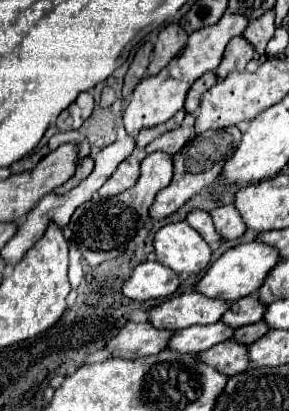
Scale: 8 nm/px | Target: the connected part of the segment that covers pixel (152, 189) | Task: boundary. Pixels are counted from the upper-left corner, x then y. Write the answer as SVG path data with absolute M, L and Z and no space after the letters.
M151 152L141 162L141 176L133 188L129 188L123 194L117 194L113 198L93 198L91 202L83 204L83 208L77 208L69 228L73 230L73 240L83 252L83 258L89 266L97 266L105 260L113 260L121 256L129 242L135 238L135 234L145 228L149 222L147 210L149 204L155 200L157 192L169 186L173 178L173 162L167 152Z

